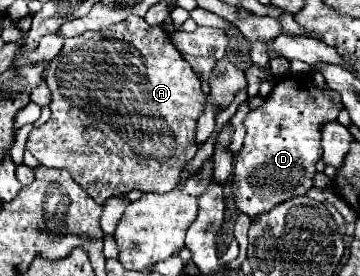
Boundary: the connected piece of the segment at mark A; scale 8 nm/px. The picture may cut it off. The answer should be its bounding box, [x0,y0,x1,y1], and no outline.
[27,17,205,205]

